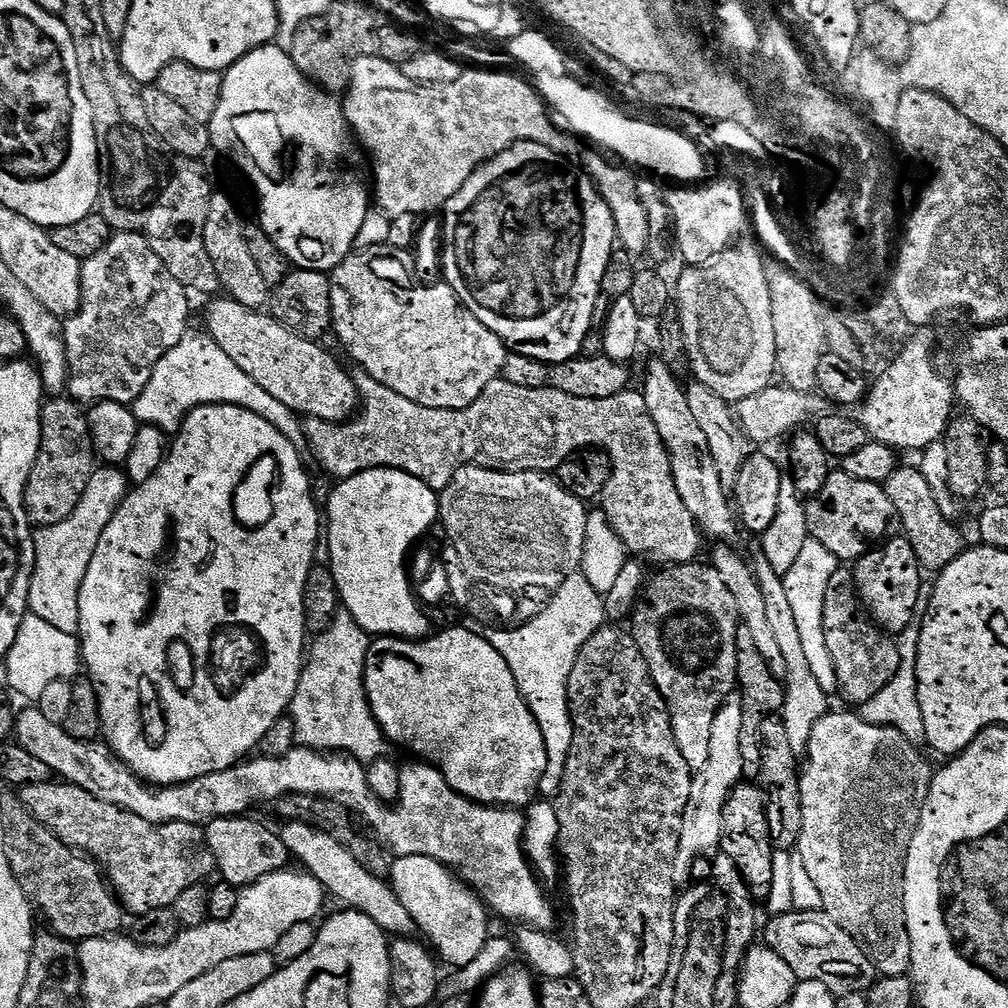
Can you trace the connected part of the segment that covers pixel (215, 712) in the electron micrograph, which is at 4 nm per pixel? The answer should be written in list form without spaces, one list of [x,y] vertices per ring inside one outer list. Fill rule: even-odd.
[[[201,404],[200,407],[195,408],[192,413],[184,419],[184,423],[180,425],[179,432],[175,433],[174,439],[171,441],[168,449],[168,456],[162,462],[162,466],[158,466],[156,473],[151,476],[144,484],[135,485],[129,491],[128,497],[122,501],[120,508],[114,514],[114,518],[106,526],[106,530],[102,530],[102,538],[98,542],[98,550],[94,550],[94,558],[90,558],[90,570],[86,570],[86,578],[82,582],[82,590],[80,591],[80,597],[78,598],[78,606],[80,607],[80,630],[78,633],[78,639],[80,642],[80,650],[82,653],[82,664],[86,669],[87,675],[94,682],[94,686],[98,690],[98,702],[100,703],[100,709],[102,710],[102,726],[104,727],[102,736],[106,741],[109,748],[136,773],[142,780],[147,780],[149,784],[153,786],[167,786],[170,784],[185,784],[190,782],[194,778],[202,778],[206,774],[214,774],[215,772],[221,772],[227,768],[234,768],[237,764],[241,763],[249,754],[255,753],[256,747],[259,744],[265,743],[264,735],[270,726],[274,725],[279,718],[283,717],[285,713],[289,711],[292,699],[296,693],[296,687],[300,681],[300,671],[303,670],[306,663],[306,640],[304,644],[304,636],[306,637],[306,629],[304,626],[304,587],[306,586],[306,578],[310,574],[310,570],[314,567],[314,561],[312,560],[316,556],[316,543],[321,543],[322,540],[322,512],[316,509],[316,500],[312,497],[310,489],[306,488],[300,475],[302,468],[296,464],[296,459],[302,455],[301,449],[297,445],[291,444],[280,433],[277,428],[270,426],[270,422],[266,422],[266,418],[258,418],[258,414],[254,414],[250,410],[245,408],[239,408],[233,404]],[[260,452],[276,452],[276,456],[280,456],[280,464],[286,464],[288,468],[288,494],[290,494],[290,512],[280,512],[277,520],[272,520],[272,528],[264,528],[262,534],[257,536],[248,536],[247,534],[240,533],[240,528],[235,528],[232,524],[232,510],[226,510],[226,505],[232,502],[232,487],[234,487],[234,481],[240,480],[240,475],[248,469],[248,464],[252,464],[252,460],[255,460]],[[220,620],[244,620],[244,624],[252,624],[252,628],[260,628],[260,636],[264,636],[264,640],[268,640],[268,672],[264,672],[264,676],[256,676],[256,680],[246,680],[246,690],[248,690],[248,697],[244,697],[240,692],[232,692],[224,700],[220,700],[220,696],[216,696],[216,691],[219,688],[212,688],[212,684],[208,684],[208,672],[204,672],[204,652],[208,652],[208,632],[212,632],[212,628],[216,628],[216,624],[220,624]]]

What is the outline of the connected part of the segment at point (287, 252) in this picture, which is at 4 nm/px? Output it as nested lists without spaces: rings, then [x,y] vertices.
[[[265,46],[263,48],[253,48],[247,52],[233,68],[227,69],[223,73],[222,98],[218,98],[218,110],[214,110],[214,118],[209,122],[208,132],[212,136],[212,148],[220,151],[222,155],[229,156],[232,164],[252,183],[252,188],[256,191],[256,196],[260,199],[260,224],[259,227],[272,239],[278,246],[278,250],[287,258],[289,265],[297,269],[305,268],[315,272],[331,273],[332,269],[339,266],[347,256],[352,255],[356,248],[358,232],[370,211],[370,188],[360,181],[360,176],[354,169],[348,168],[344,160],[344,147],[350,140],[350,129],[347,120],[344,119],[344,109],[341,101],[335,95],[329,94],[323,88],[317,88],[312,81],[306,79],[294,66],[291,55],[284,52],[277,46]]]

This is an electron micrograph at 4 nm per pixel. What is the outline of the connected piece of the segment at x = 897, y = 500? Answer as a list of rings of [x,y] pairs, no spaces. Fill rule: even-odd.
[[[898,466],[894,474],[884,481],[883,486],[890,502],[894,502],[899,523],[904,523],[903,539],[910,542],[921,569],[928,571],[929,568],[932,574],[936,574],[960,557],[960,553],[966,548],[964,536],[948,521],[949,513],[943,512],[938,506],[934,490],[930,490],[926,478],[922,478],[919,467]]]

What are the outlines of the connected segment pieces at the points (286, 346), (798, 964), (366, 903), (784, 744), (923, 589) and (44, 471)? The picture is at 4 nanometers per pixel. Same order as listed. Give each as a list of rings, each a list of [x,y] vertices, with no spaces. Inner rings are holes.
[[[231,298],[216,300],[208,308],[207,335],[212,337],[218,346],[236,363],[245,374],[250,374],[262,390],[266,390],[273,398],[278,398],[282,406],[290,406],[290,410],[301,418],[325,420],[331,424],[339,424],[351,420],[361,407],[360,392],[356,389],[353,373],[347,372],[330,353],[323,343],[307,340],[294,334],[285,324],[280,324],[271,314],[264,310],[247,308],[242,302],[234,302]]]
[[[793,910],[780,916],[773,915],[769,920],[769,924],[762,928],[763,943],[772,948],[782,962],[790,965],[797,981],[822,982],[822,986],[830,989],[837,998],[851,992],[867,993],[876,983],[878,973],[870,958],[866,958],[858,942],[854,942],[854,938],[850,938],[850,934],[846,934],[846,930],[842,930],[842,926],[838,926],[838,922],[834,922],[834,918],[827,916],[823,910]]]
[[[297,820],[281,823],[278,831],[286,850],[295,859],[297,856],[304,863],[301,865],[323,886],[325,893],[331,899],[333,896],[334,899],[344,903],[341,905],[374,918],[374,922],[378,922],[380,929],[389,937],[408,938],[417,931],[414,918],[410,918],[406,906],[402,906],[391,883],[385,877],[375,876],[370,870],[366,870],[366,866],[362,866],[362,862],[358,862],[358,858],[354,858],[354,854],[350,854],[350,850],[346,850],[342,842],[330,838],[330,834]]]
[[[779,715],[767,716],[760,727],[760,775],[759,787],[763,788],[768,801],[768,821],[770,822],[770,838],[772,847],[777,852],[789,852],[800,843],[802,834],[802,794],[800,793],[801,765],[798,757],[789,745],[786,726]]]
[[[921,581],[917,605],[914,608],[914,618],[911,619],[910,626],[902,633],[899,633],[896,640],[899,646],[900,658],[898,674],[870,702],[861,705],[860,708],[860,715],[864,720],[874,725],[886,725],[888,728],[898,729],[906,734],[915,744],[921,743],[925,736],[925,722],[922,721],[921,704],[918,702],[917,694],[918,642],[921,641],[922,622],[929,612],[929,606],[933,601],[935,589],[936,585],[933,581]]]
[[[64,398],[49,399],[40,409],[40,449],[24,495],[24,509],[28,512],[29,520],[42,528],[66,522],[66,518],[74,514],[98,467],[96,447],[85,409],[71,398],[60,399]]]

